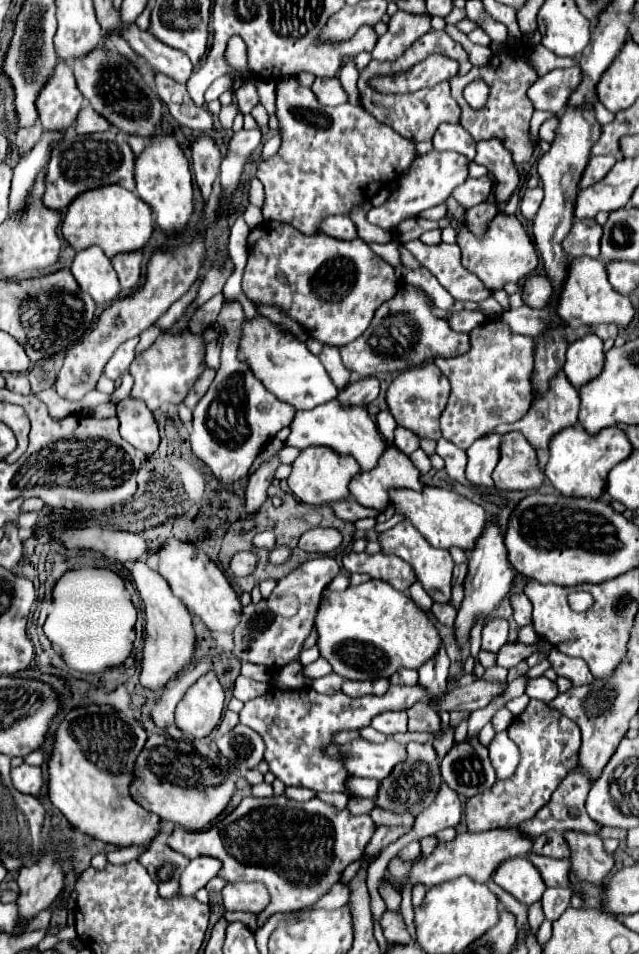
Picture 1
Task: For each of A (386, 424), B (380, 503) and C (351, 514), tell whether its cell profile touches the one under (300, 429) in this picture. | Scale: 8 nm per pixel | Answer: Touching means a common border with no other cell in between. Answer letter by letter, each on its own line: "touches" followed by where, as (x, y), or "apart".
A: touches (380, 431)
B: touches (377, 463)
C: apart

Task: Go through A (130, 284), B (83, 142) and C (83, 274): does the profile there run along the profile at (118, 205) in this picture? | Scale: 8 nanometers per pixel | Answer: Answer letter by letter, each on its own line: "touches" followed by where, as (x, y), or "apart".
A: touches (124, 254)
B: touches (100, 187)
C: touches (98, 247)

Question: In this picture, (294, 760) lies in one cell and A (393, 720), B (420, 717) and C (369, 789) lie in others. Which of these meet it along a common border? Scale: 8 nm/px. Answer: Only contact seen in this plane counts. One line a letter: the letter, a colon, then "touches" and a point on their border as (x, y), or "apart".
A: touches (385, 711)
B: touches (415, 703)
C: touches (345, 784)

